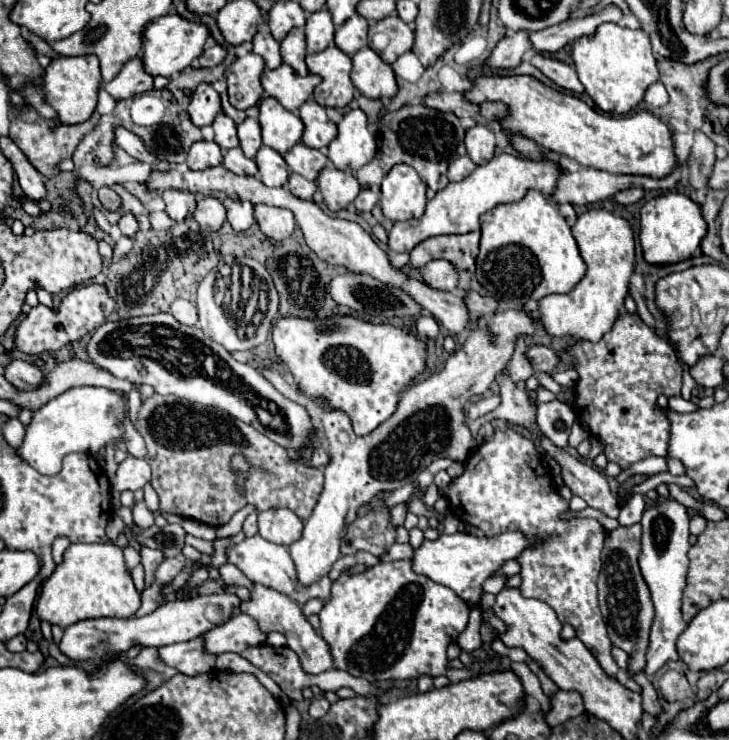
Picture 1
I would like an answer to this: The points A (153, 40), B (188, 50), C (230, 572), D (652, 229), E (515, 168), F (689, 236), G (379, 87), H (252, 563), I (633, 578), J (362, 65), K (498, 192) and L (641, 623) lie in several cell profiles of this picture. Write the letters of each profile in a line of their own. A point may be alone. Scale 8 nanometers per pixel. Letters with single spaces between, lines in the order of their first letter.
A B
C
D F
E K
G J
H
I L

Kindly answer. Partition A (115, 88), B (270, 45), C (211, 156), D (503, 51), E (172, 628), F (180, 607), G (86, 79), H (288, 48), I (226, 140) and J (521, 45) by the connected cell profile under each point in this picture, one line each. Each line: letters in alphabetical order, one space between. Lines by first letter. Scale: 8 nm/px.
A
B
C
D J
E F
G
H
I

